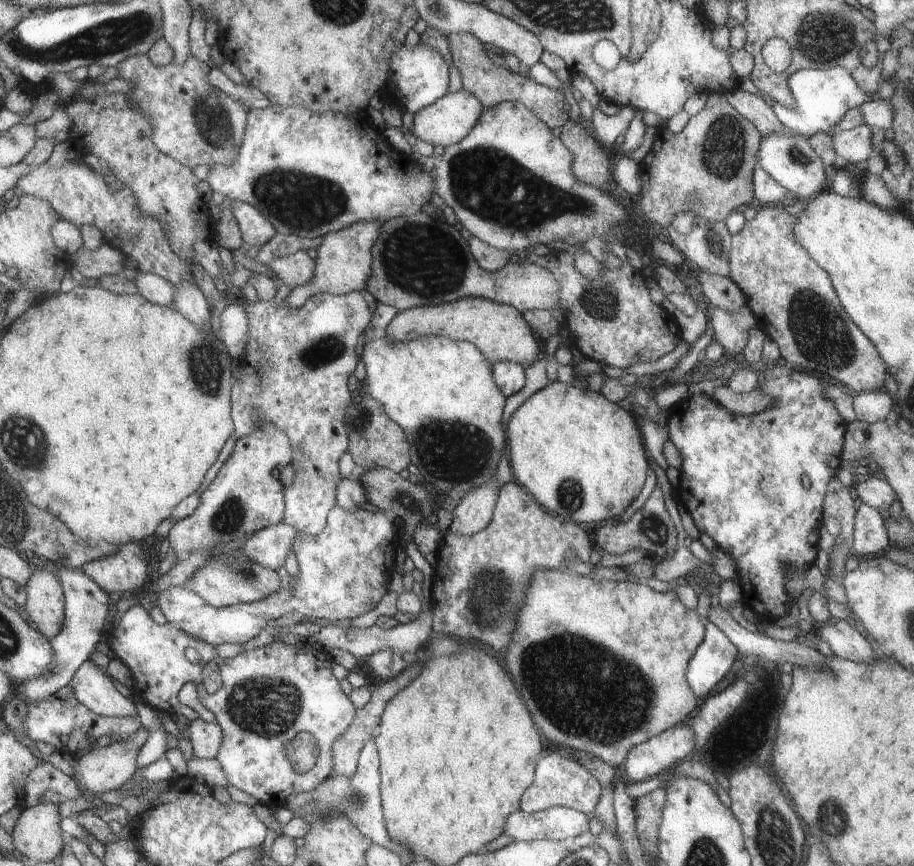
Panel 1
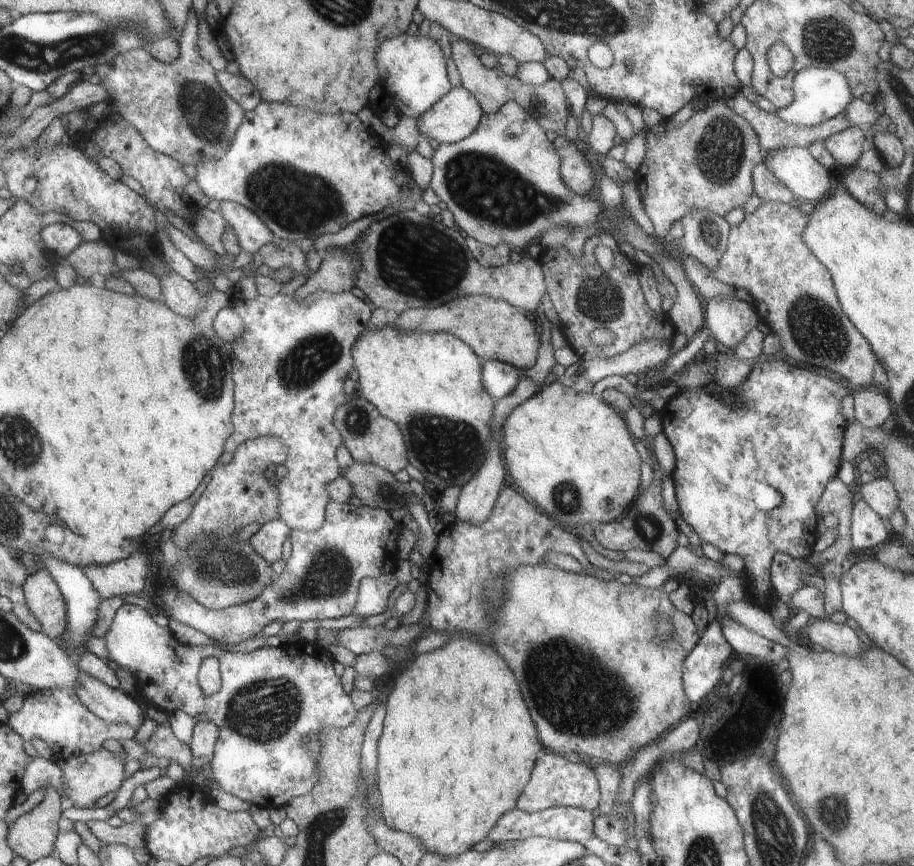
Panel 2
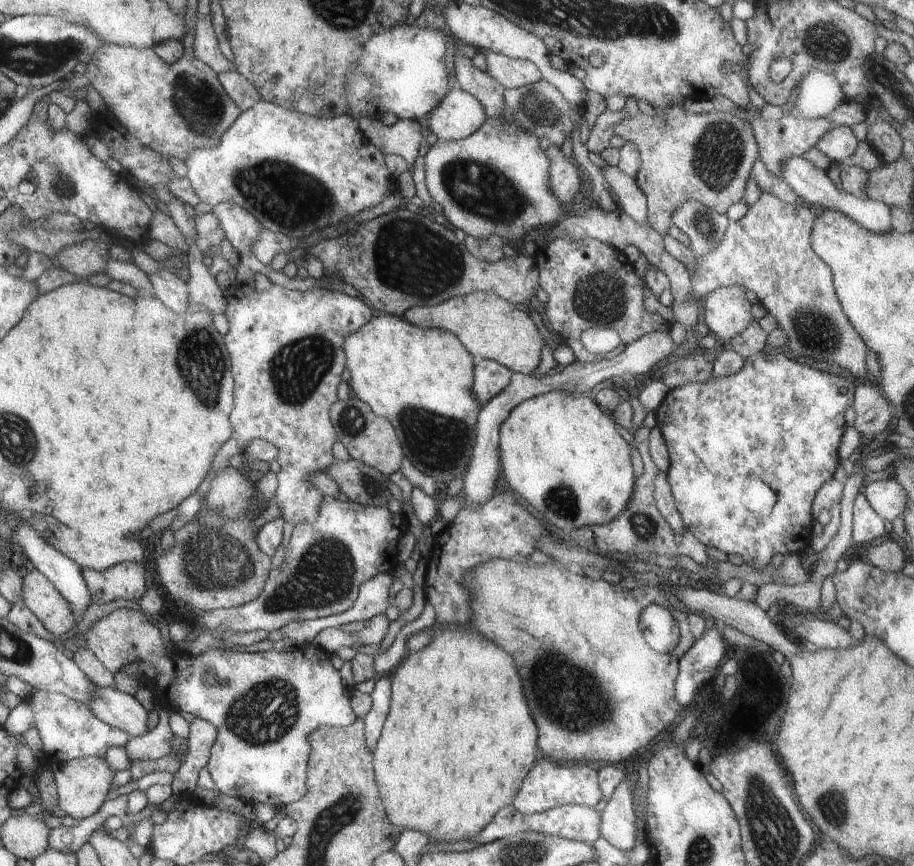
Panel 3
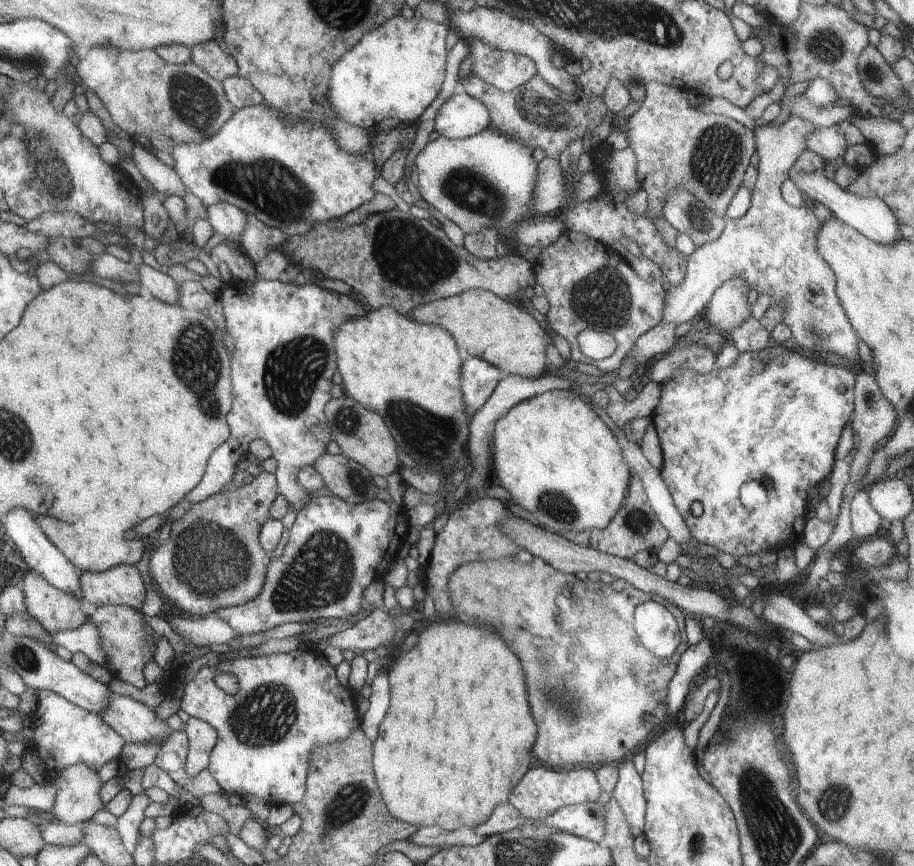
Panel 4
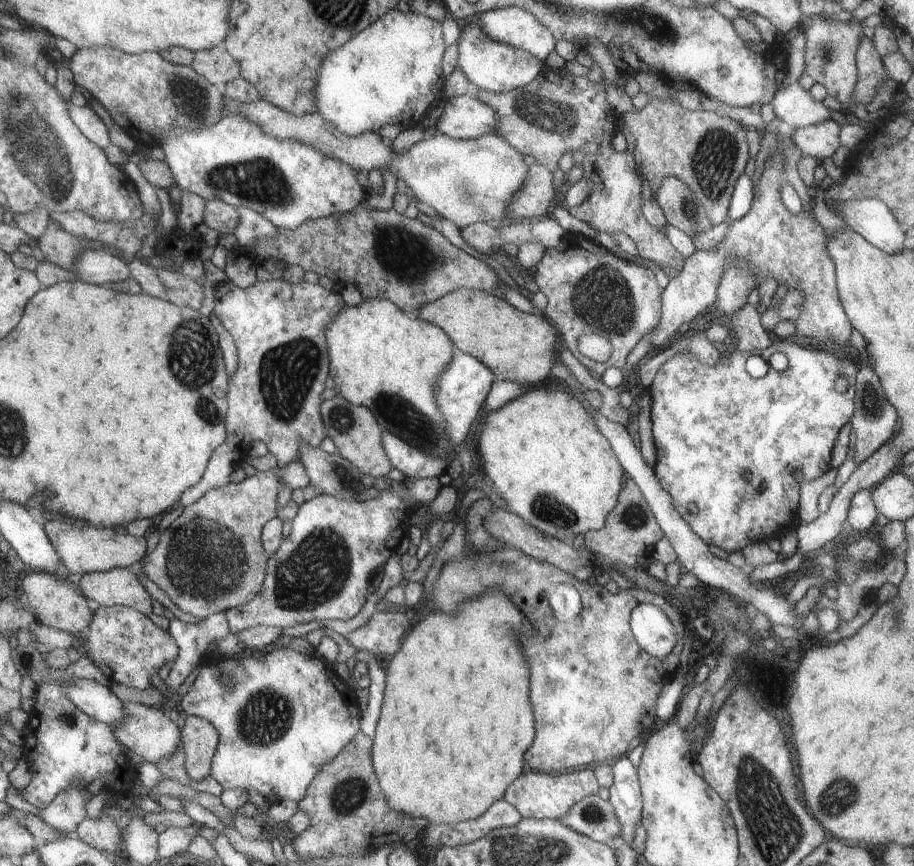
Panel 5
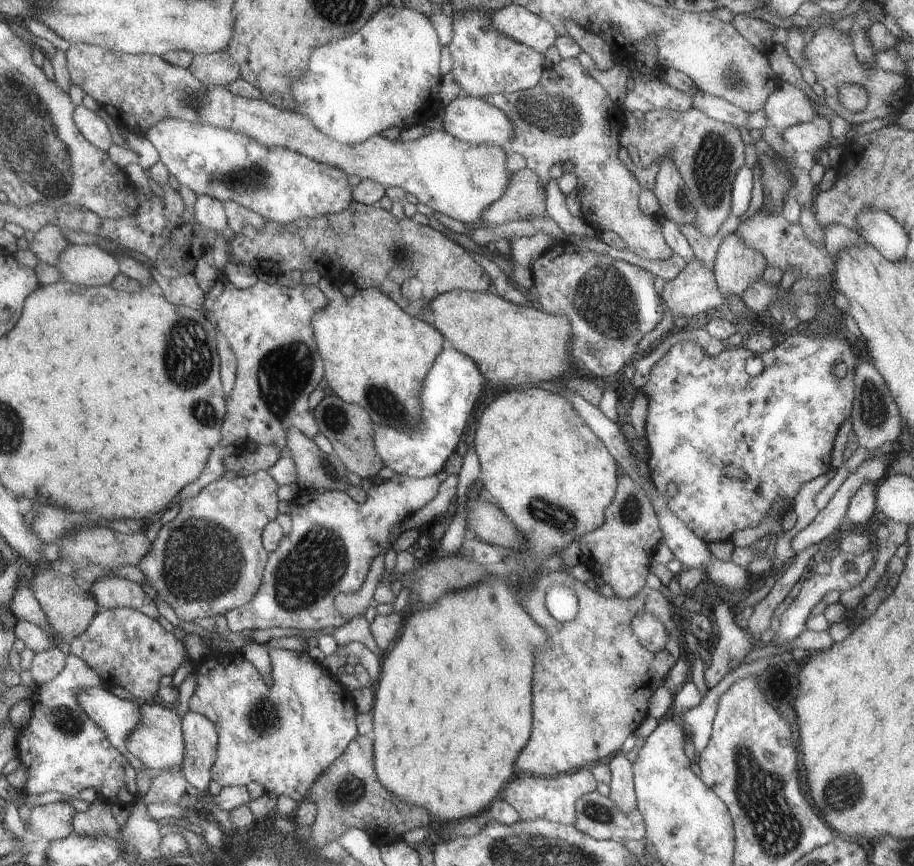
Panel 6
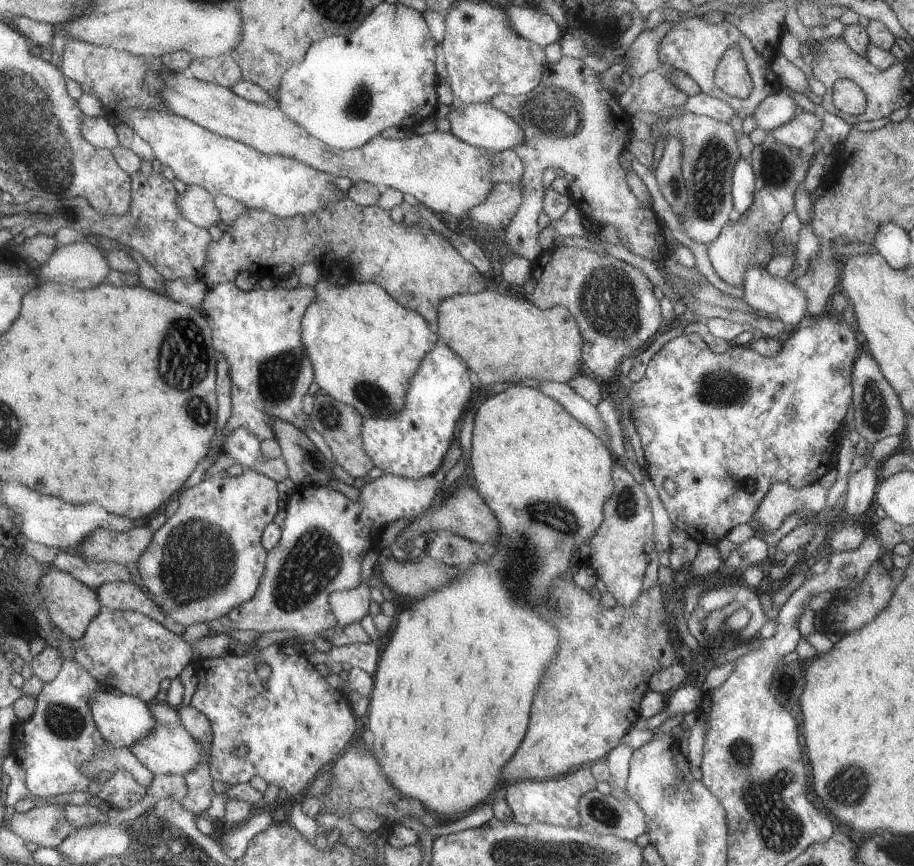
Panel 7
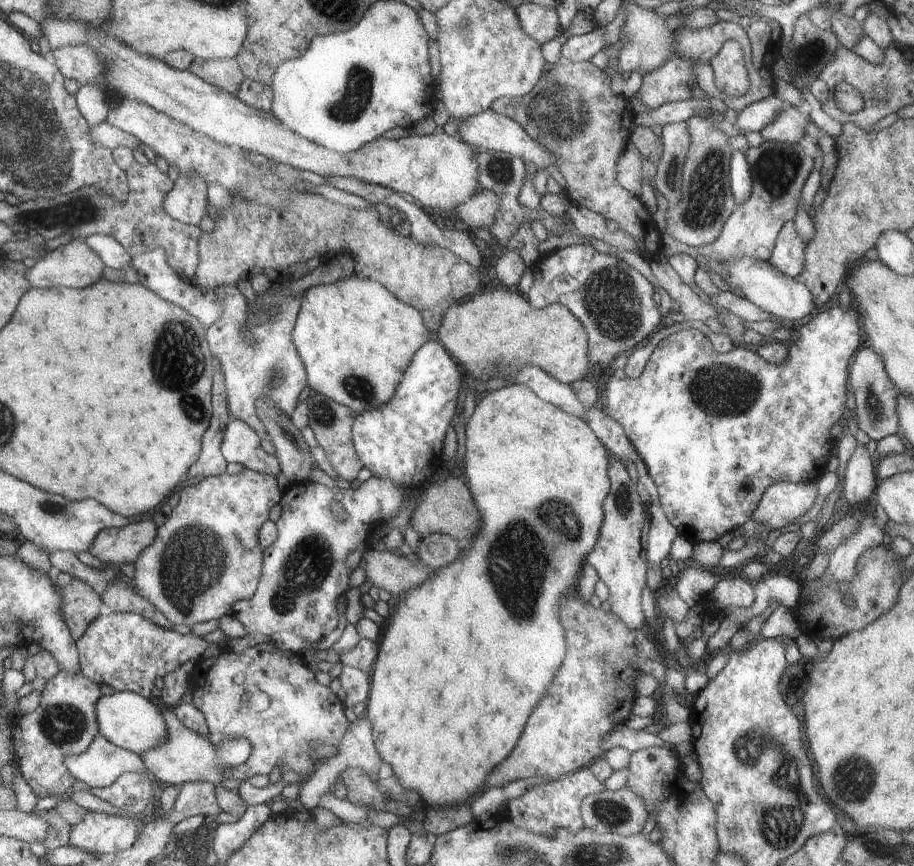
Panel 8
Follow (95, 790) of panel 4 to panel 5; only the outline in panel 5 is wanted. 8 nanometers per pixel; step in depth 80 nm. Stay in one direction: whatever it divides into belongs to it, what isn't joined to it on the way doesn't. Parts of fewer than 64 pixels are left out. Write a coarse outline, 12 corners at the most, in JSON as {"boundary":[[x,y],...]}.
{"boundary":[[87,786],[60,792],[38,818],[75,836],[87,818]]}

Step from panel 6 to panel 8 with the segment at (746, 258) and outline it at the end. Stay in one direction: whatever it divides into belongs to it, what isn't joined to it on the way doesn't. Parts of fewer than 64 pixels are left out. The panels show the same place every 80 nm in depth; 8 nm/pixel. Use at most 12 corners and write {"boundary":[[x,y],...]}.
{"boundary":[[765,140],[745,159],[749,200],[688,254],[768,262],[814,168],[802,146]]}

